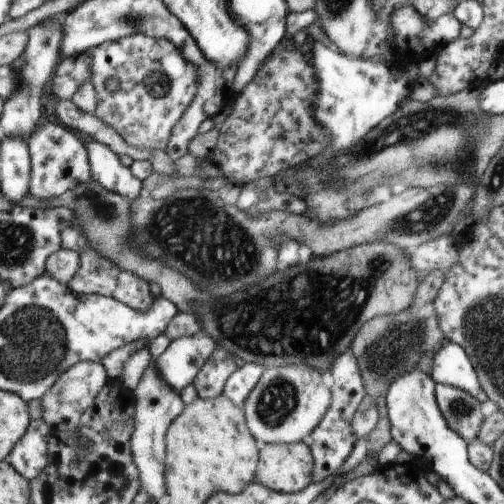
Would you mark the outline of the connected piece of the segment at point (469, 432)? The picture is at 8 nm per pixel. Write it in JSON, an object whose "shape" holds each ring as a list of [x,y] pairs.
{"shape":[[[440,383],[435,384],[435,398],[449,428],[467,442],[472,440],[484,419],[479,402],[464,391]]]}

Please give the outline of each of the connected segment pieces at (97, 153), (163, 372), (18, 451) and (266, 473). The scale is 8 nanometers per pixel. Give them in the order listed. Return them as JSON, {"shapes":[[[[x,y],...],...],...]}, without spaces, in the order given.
{"shapes":[[[[79,133],[86,144],[91,162],[92,178],[107,190],[128,199],[131,204],[144,194],[143,182],[136,178],[130,168],[125,168],[119,156],[109,146]]],[[[203,333],[179,338],[156,359],[156,370],[174,392],[181,394],[218,348],[215,340]]],[[[33,420],[28,434],[17,444],[9,462],[30,482],[39,478],[49,465],[48,449],[54,429],[44,420]]],[[[304,442],[295,445],[262,444],[260,458],[256,481],[273,491],[299,493],[314,482],[313,471],[316,468],[316,459],[312,448]]]]}

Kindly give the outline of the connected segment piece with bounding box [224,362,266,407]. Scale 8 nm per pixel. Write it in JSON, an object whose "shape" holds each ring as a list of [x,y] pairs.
{"shape":[[[255,362],[245,363],[229,378],[224,389],[224,396],[229,398],[235,405],[243,407],[251,392],[261,381],[265,370],[266,366]]]}

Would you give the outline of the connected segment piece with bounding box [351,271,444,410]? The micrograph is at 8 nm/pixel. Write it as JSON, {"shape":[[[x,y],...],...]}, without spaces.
{"shape":[[[433,271],[423,275],[412,306],[398,314],[387,314],[371,318],[359,332],[357,340],[352,344],[351,352],[359,364],[360,375],[363,376],[365,392],[377,400],[376,410],[387,407],[388,387],[403,374],[417,368],[419,357],[425,352],[434,353],[444,339],[443,332],[438,330],[439,320],[435,314],[435,299],[444,285],[444,273]]]}

